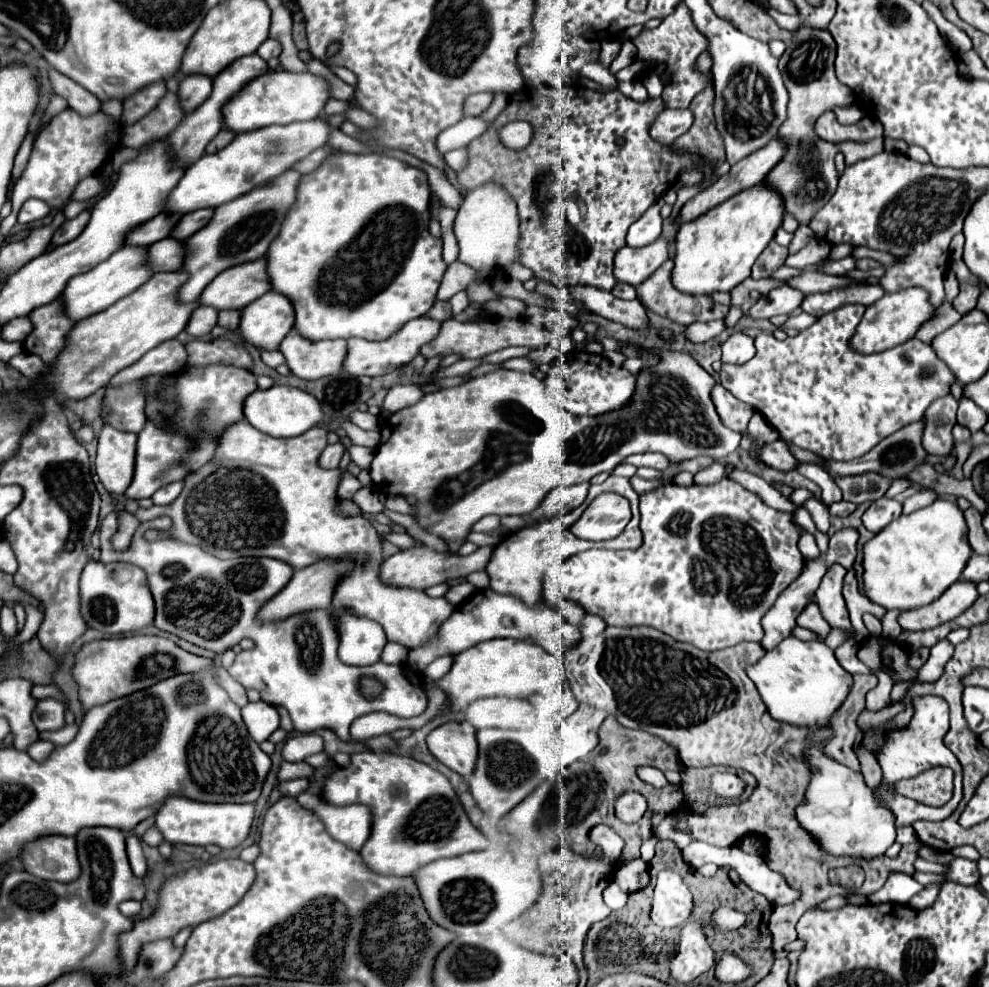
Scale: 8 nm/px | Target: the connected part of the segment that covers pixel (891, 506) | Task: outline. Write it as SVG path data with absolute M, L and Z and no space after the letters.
M879 498L875 500L875 504L869 508L863 516L863 524L867 530L871 532L881 532L881 528L885 528L891 520L901 516L901 504L897 500L889 500L889 498Z

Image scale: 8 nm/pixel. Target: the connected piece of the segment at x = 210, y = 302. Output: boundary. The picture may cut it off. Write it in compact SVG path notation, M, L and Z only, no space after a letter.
M263 256L263 260L251 260L251 264L227 268L223 274L215 276L215 280L199 296L199 302L217 310L241 310L269 290L271 278L267 274L267 260Z

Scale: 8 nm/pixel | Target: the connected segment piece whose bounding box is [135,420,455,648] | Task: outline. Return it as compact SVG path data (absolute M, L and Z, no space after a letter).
M239 420L223 430L217 440L217 450L211 462L201 470L189 472L185 478L185 488L169 506L151 506L139 508L137 518L141 522L169 516L173 520L171 536L177 540L201 546L205 552L217 558L239 558L239 556L269 556L281 562L287 562L293 568L307 568L311 564L311 556L327 556L327 558L347 558L359 556L361 564L353 566L345 576L337 582L337 596L333 594L333 608L341 608L353 612L357 616L371 618L379 622L387 634L387 640L397 642L405 648L417 648L435 636L439 624L451 616L455 610L445 598L429 598L423 590L415 588L399 588L387 584L379 578L379 566L383 562L381 554L381 538L373 528L371 520L357 516L341 516L337 512L339 498L337 486L341 482L343 470L323 470L317 460L323 448L327 446L327 430L315 426L307 430L303 436L295 438L273 438L251 424L247 420Z

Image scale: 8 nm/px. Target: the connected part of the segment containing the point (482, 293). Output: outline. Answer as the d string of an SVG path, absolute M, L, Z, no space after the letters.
M481 184L465 196L465 202L461 204L455 218L455 236L459 247L458 260L481 274L481 280L475 280L467 288L471 302L485 304L487 300L497 298L491 288L493 282L485 280L485 272L495 272L497 266L505 268L515 260L519 240L519 218L515 200L511 200L511 196L507 196L505 188L499 188L499 184Z

